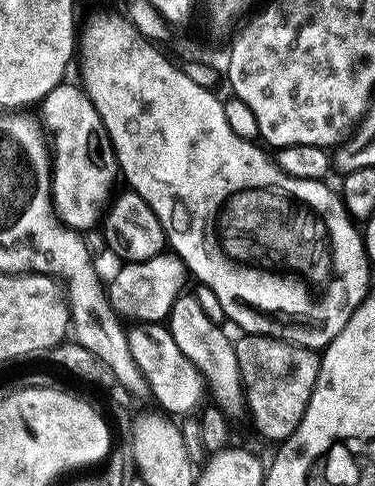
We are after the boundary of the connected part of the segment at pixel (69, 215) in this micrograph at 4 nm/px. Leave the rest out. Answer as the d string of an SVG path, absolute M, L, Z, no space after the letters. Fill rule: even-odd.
M69 84L55 86L40 102L39 110L45 116L43 123L51 134L51 149L55 154L52 162L56 210L66 225L86 231L96 221L98 224L102 220L114 196L113 184L117 179L119 181L119 166L109 132L99 111L93 106L93 100L85 94L80 84Z

